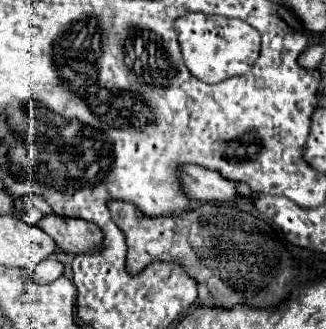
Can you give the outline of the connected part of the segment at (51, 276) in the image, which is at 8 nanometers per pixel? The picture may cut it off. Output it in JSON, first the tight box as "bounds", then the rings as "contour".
{"bounds":[33,259,63,285],"contour":[[[45,259],[35,267],[33,281],[39,285],[45,285],[45,283],[55,281],[61,275],[63,275],[63,263],[59,263],[57,259]]]}

